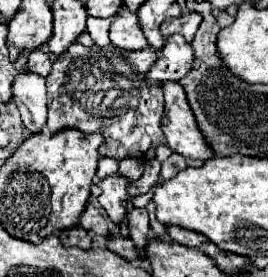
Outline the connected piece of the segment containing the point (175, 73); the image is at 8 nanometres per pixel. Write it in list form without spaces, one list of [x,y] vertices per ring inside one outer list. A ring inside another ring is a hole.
[[[175,34],[169,36],[165,46],[161,48],[161,56],[147,72],[147,82],[167,82],[167,80],[181,80],[193,68],[193,48],[183,36]]]

